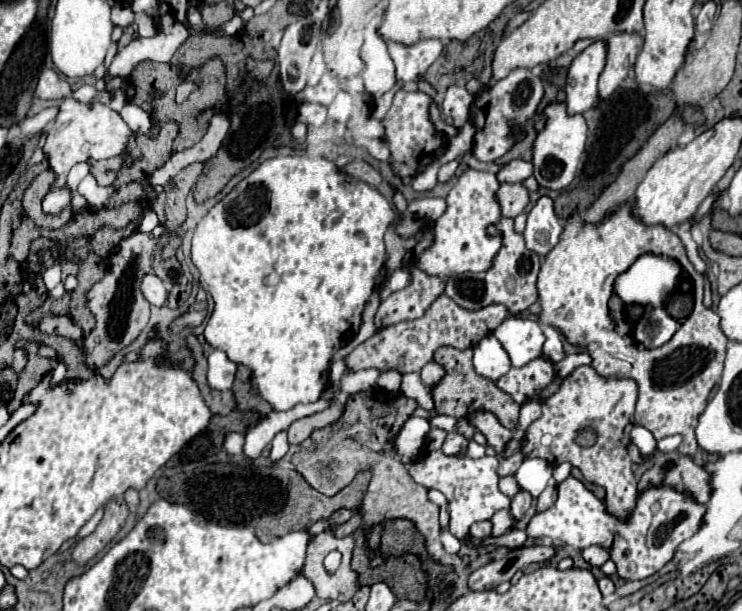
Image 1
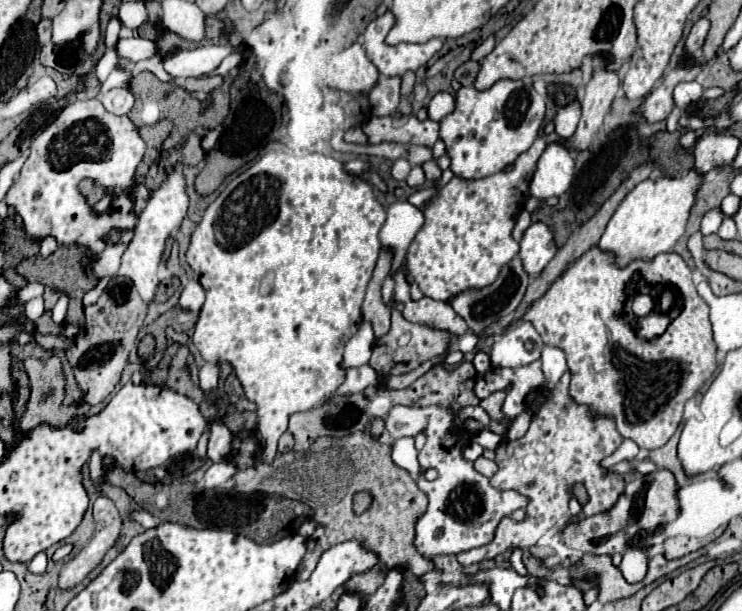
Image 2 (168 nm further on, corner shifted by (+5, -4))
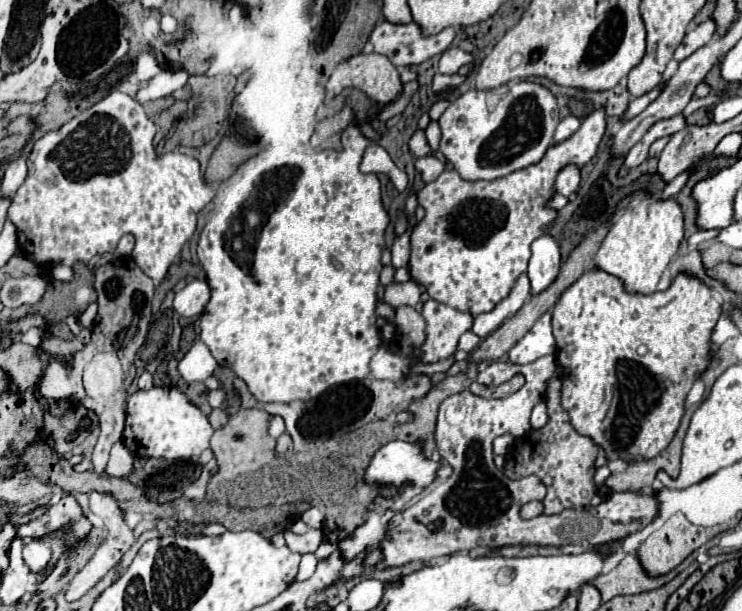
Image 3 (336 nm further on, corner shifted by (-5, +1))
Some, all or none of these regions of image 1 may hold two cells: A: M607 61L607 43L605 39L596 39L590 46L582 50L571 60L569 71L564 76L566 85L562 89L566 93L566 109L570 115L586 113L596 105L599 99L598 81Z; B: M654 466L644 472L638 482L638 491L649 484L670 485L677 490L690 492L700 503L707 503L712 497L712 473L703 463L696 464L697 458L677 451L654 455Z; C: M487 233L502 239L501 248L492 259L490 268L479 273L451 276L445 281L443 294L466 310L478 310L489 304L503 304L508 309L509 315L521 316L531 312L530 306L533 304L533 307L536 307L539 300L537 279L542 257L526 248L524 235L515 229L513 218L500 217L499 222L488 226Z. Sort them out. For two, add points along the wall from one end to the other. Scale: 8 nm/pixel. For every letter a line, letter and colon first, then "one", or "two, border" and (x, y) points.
A: one
B: one
C: one

